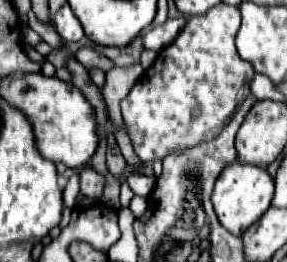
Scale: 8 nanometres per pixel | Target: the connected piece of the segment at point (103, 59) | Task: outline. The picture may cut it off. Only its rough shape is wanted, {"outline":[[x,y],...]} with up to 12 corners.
{"outline":[[81,48],[75,58],[87,70],[107,72],[115,66],[107,56]]}

